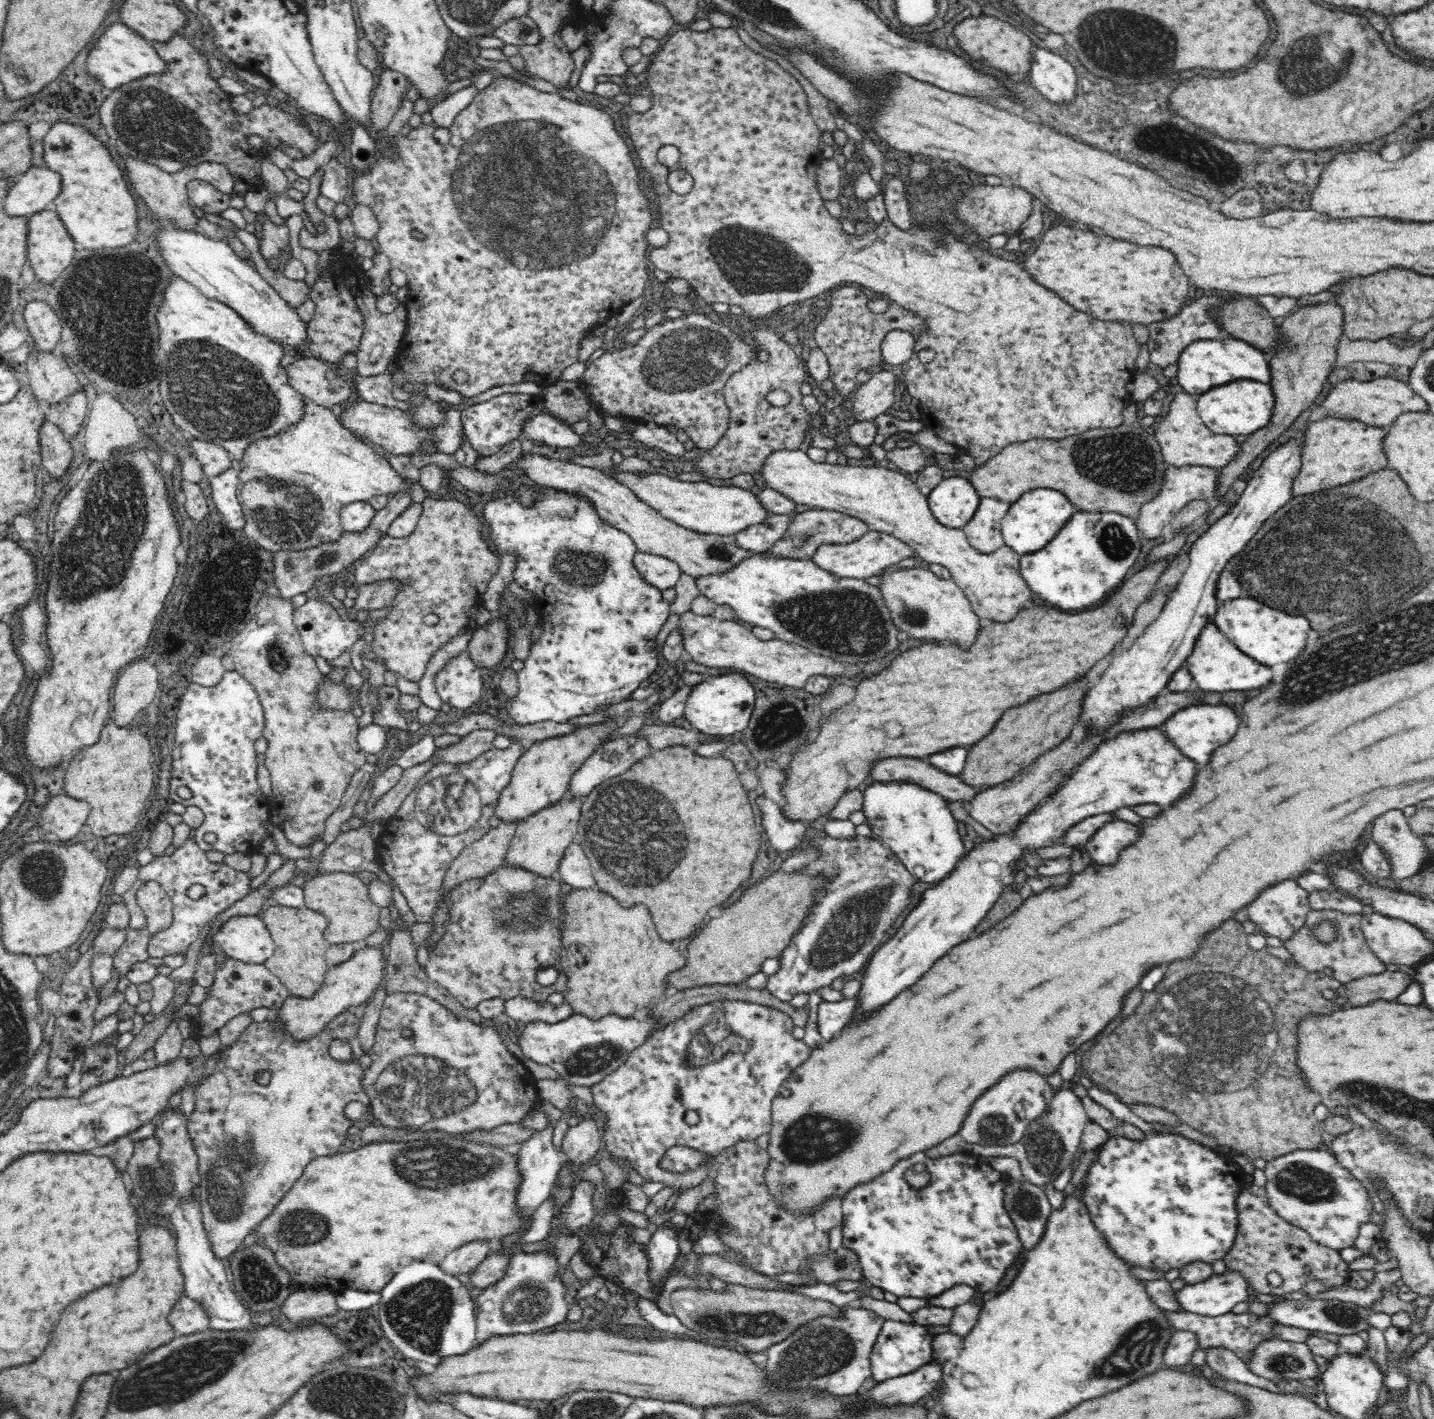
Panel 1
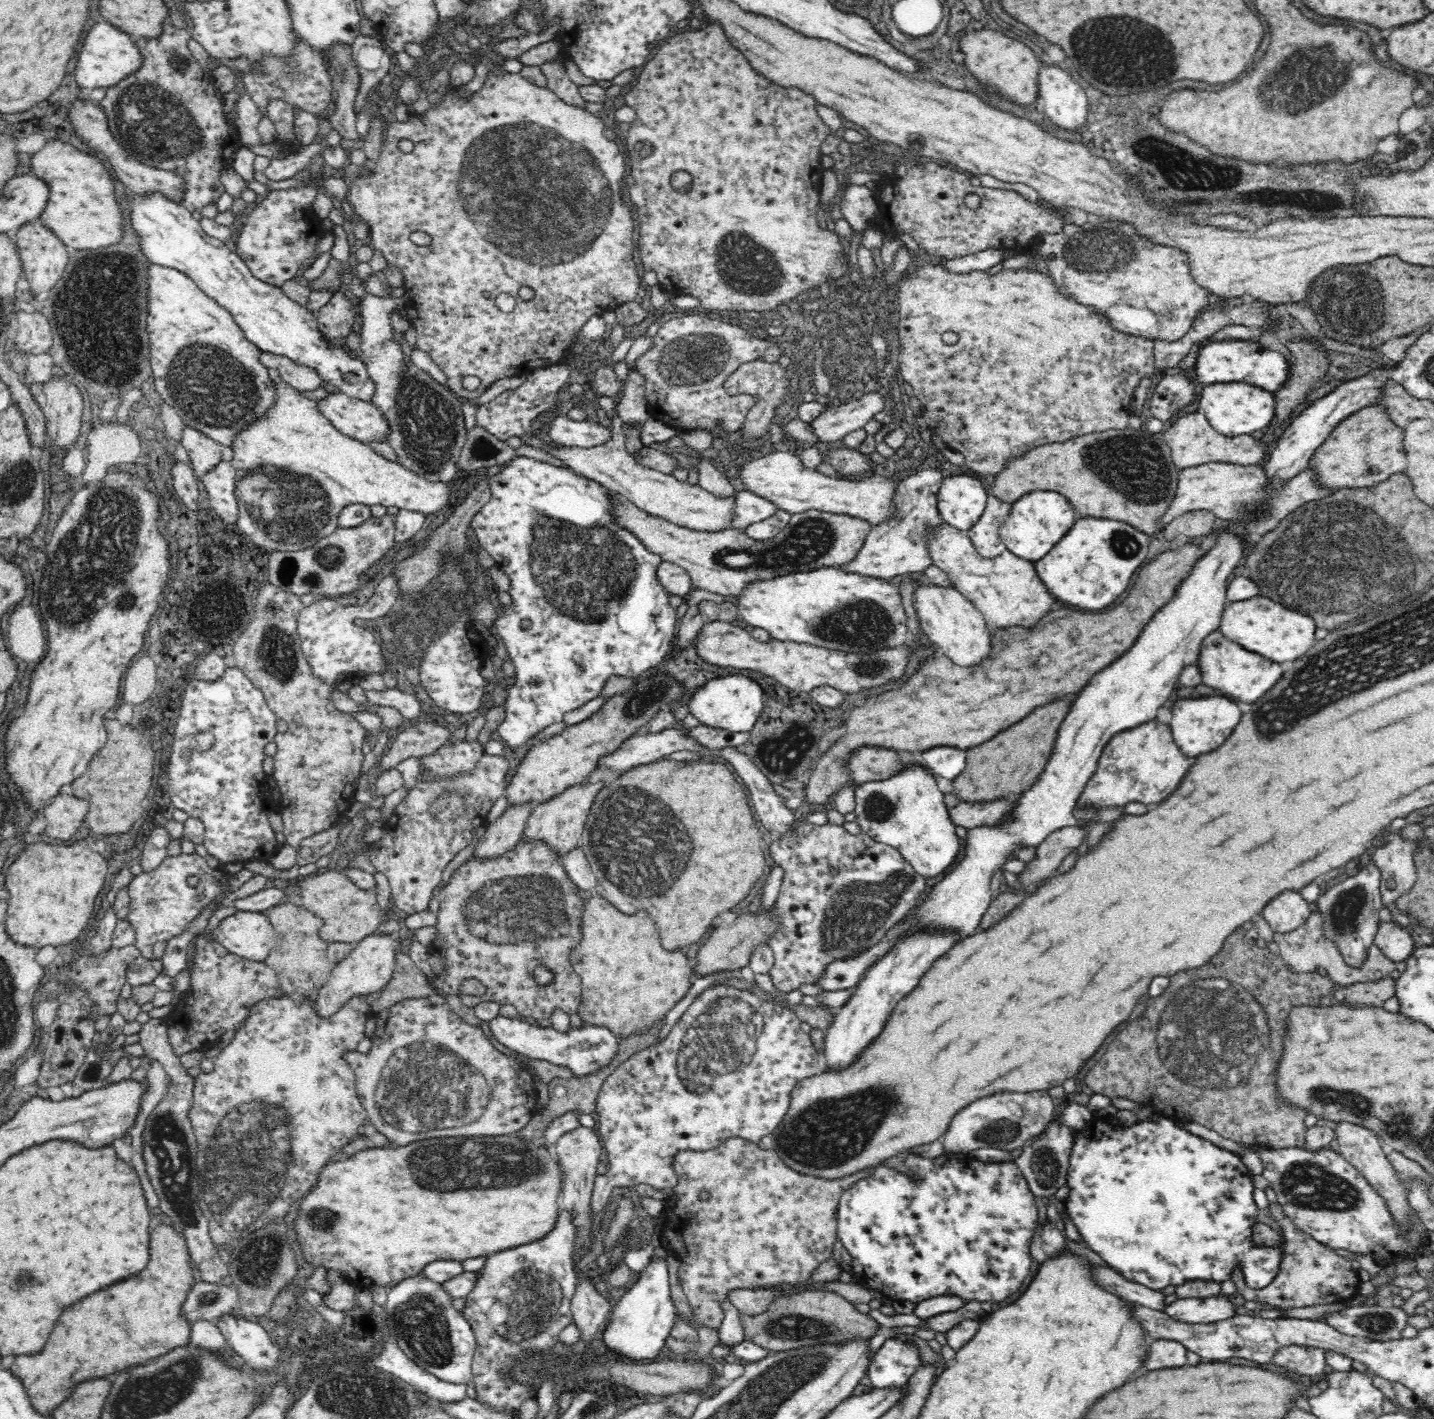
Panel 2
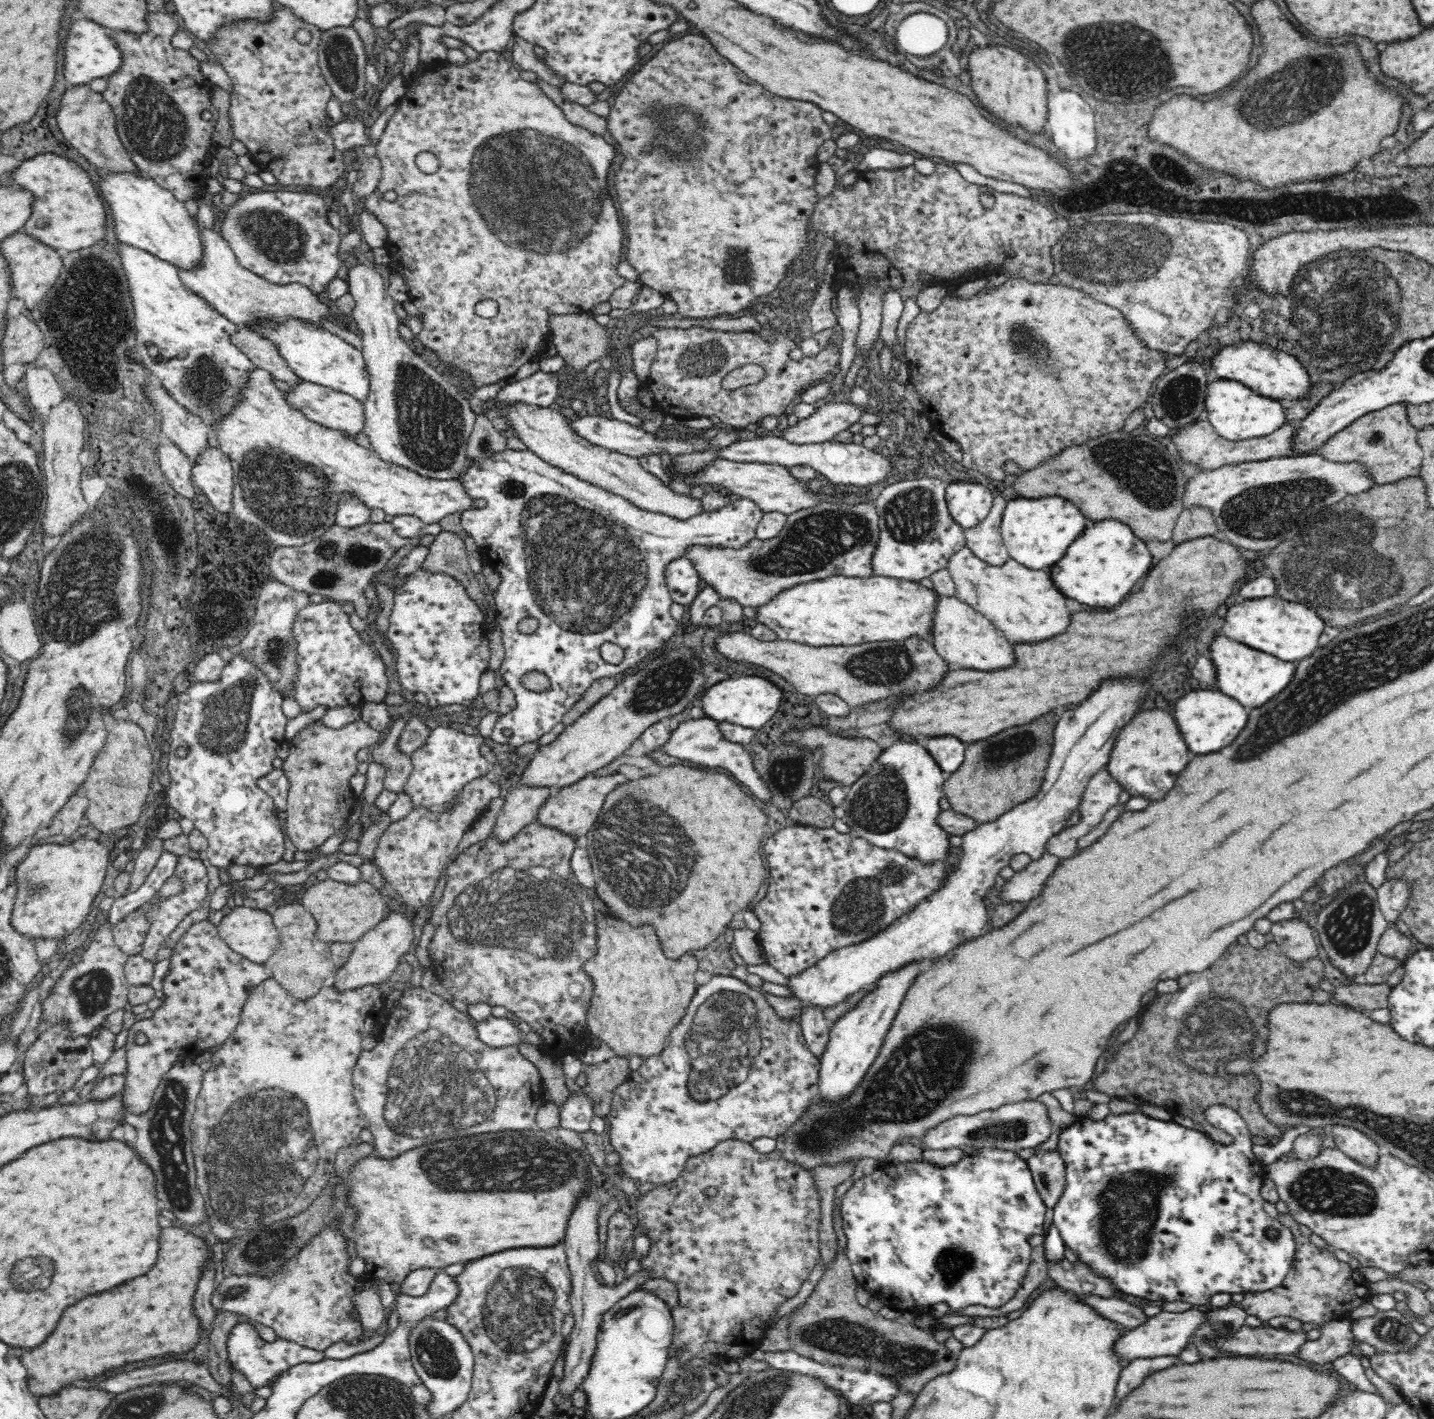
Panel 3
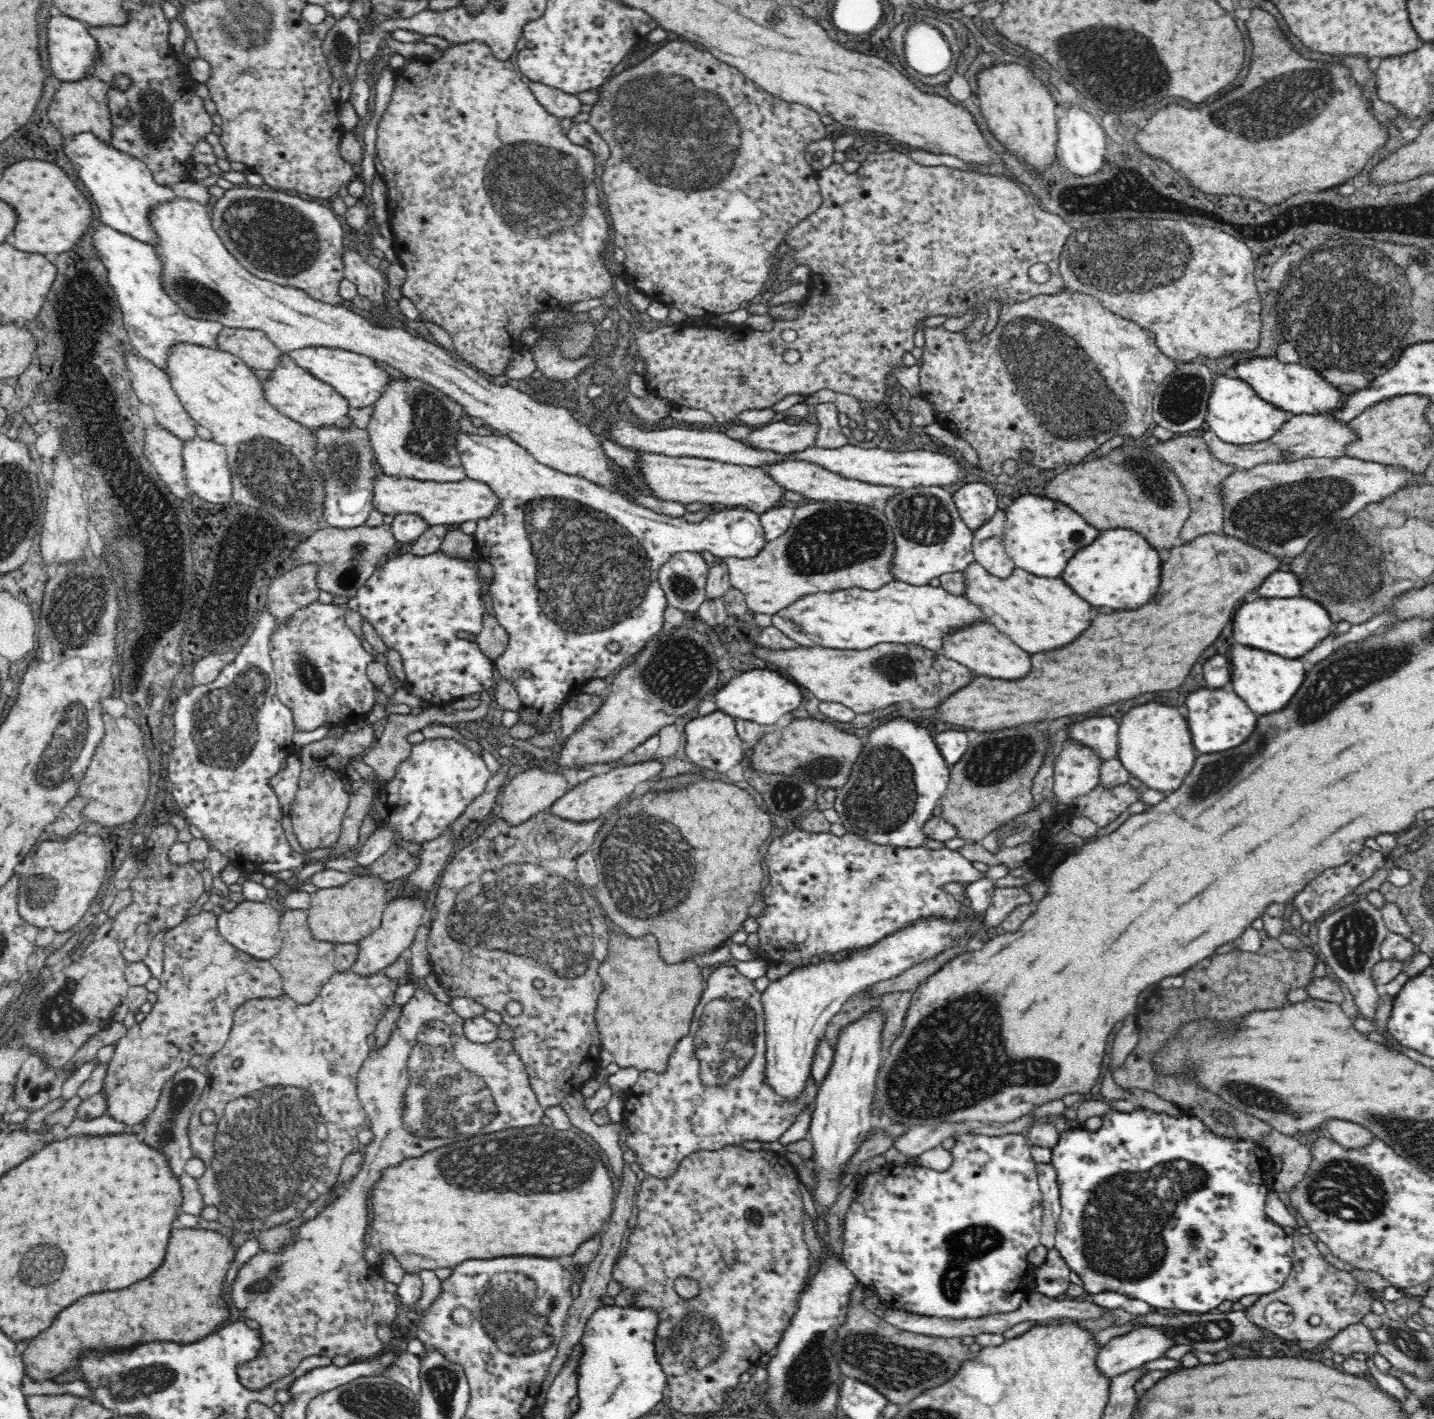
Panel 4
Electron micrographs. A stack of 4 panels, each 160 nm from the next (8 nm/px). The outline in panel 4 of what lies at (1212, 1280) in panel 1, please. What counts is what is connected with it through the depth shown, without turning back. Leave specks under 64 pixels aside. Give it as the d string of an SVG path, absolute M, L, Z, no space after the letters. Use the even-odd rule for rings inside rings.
M1138 1325L1131 1331L1123 1335L1113 1337L1107 1344L1102 1346L1098 1352L1097 1364L1099 1368L1106 1373L1112 1380L1113 1376L1122 1374L1128 1370L1143 1367L1146 1362L1156 1360L1166 1356L1168 1350L1176 1346L1176 1338L1170 1331L1170 1325Z

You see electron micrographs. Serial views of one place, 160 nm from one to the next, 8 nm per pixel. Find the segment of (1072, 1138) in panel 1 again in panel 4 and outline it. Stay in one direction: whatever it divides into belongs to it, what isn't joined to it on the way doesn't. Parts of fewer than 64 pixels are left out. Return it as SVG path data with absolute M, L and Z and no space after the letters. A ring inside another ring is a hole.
M1037 1164L1039 1189L1043 1196L1043 1224L1039 1244L1052 1248L1055 1246L1055 1234L1058 1217L1061 1213L1060 1191L1058 1188L1057 1168L1054 1164Z

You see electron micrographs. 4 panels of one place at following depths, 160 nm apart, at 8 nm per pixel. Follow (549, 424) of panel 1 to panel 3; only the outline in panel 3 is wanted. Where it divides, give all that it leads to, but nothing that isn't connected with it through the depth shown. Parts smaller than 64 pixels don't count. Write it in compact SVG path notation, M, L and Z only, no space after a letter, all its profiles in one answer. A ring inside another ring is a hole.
M572 416L569 422L569 429L584 440L590 442L594 446L600 446L607 448L611 451L621 452L625 455L634 456L640 458L648 454L661 454L666 451L671 456L677 456L680 454L687 454L692 452L702 452L708 448L709 440L704 437L689 438L682 440L680 438L665 438L662 435L652 435L641 427L630 425L620 420L609 420L608 418L600 416L584 416L576 418Z

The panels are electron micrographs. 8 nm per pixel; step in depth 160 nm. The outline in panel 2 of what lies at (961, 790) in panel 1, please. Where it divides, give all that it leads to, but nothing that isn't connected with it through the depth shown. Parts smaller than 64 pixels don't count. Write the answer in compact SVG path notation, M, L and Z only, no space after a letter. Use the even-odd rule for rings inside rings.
M864 748L857 751L850 759L852 784L857 786L868 782L888 780L898 772L910 767L900 754L880 748Z

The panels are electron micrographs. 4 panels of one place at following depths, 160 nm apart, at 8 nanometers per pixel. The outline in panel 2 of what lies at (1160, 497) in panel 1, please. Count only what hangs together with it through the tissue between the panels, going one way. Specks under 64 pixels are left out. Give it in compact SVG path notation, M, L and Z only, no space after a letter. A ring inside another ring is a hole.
M1206 463L1198 466L1188 467L1182 469L1178 473L1178 484L1174 498L1170 501L1170 504L1166 507L1166 510L1156 519L1155 525L1158 531L1163 531L1172 520L1177 516L1193 510L1209 510L1214 513L1214 516L1220 521L1227 521L1232 525L1234 529L1240 530L1242 533L1248 535L1258 534L1263 535L1268 531L1271 531L1275 526L1289 513L1298 508L1301 504L1311 501L1312 499L1319 499L1325 497L1334 490L1322 490L1317 488L1313 475L1307 470L1301 472L1290 480L1286 486L1278 488L1274 491L1266 491L1262 485L1266 482L1266 477L1263 471L1263 467L1260 464L1250 466L1236 466L1235 464L1226 463Z

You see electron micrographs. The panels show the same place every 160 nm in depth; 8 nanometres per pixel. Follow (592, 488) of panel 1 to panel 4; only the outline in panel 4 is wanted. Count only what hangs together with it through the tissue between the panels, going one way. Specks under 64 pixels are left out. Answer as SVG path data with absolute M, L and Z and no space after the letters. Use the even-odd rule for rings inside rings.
M805 501L794 505L793 520L786 532L774 540L766 541L763 547L748 558L727 556L718 560L727 570L731 588L744 595L747 608L753 613L772 614L786 608L798 596L832 590L832 588L878 588L894 579L889 573L889 562L894 550L891 531L888 530L886 515L873 506L848 501Z

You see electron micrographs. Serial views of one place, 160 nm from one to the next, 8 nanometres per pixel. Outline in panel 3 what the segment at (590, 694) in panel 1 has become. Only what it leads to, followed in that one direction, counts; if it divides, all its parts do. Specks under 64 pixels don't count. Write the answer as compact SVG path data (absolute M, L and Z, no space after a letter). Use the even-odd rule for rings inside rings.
M528 448L526 450L510 449L506 450L506 452L496 454L496 456L490 458L490 460L472 462L472 466L468 468L459 480L461 480L462 486L465 488L465 493L470 498L486 500L486 507L483 505L479 509L472 508L464 510L464 512L461 513L461 524L463 530L474 538L474 542L476 546L478 546L479 552L483 558L499 572L501 577L501 582L497 589L498 591L493 592L497 607L494 617L496 618L497 624L500 625L500 635L502 635L502 643L504 643L505 651L504 662L502 662L499 671L502 673L501 675L506 685L514 693L517 704L510 712L498 718L492 730L491 738L505 746L507 746L507 744L508 747L513 746L514 749L526 744L526 742L536 741L547 732L550 732L552 728L560 723L560 720L572 710L572 706L574 706L578 700L582 700L584 692L592 686L595 680L605 677L612 679L617 674L636 668L640 662L644 662L644 660L650 656L650 652L654 652L654 650L661 651L664 644L666 645L668 640L672 640L672 636L676 634L676 630L678 630L678 620L672 618L672 614L670 614L670 604L673 600L670 596L669 588L665 583L665 568L669 562L682 557L685 548L691 544L732 548L745 545L749 540L755 537L755 528L758 526L760 519L765 513L762 511L762 508L758 506L758 503L746 497L740 497L738 500L734 500L733 503L724 506L724 508L720 508L720 510L702 513L700 516L694 516L694 518L690 520L676 520L675 518L670 518L662 514L643 511L641 508L630 504L630 501L622 498L622 496L612 494L606 489L600 488L598 485L578 478L574 473L566 472L560 467L542 460L542 457L534 454ZM526 618L533 618L539 621L536 635L522 634L522 632L518 630L518 623ZM606 642L614 643L624 650L623 660L619 664L612 665L602 659L600 648L601 645ZM532 670L544 672L544 674L550 678L552 688L550 688L548 692L530 692L530 690L526 690L526 688L520 684L520 678L522 678L526 672L532 672Z

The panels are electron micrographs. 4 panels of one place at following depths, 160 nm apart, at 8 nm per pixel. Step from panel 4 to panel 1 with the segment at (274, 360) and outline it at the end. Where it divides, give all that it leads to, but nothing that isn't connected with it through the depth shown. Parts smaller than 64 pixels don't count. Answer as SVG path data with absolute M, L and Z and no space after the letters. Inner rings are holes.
M314 357L302 358L294 361L287 366L288 377L290 377L290 384L305 398L315 402L318 406L330 408L330 406L345 406L348 404L348 398L354 398L357 389L349 380L344 380L345 373L332 370L328 364L324 364L321 359Z

